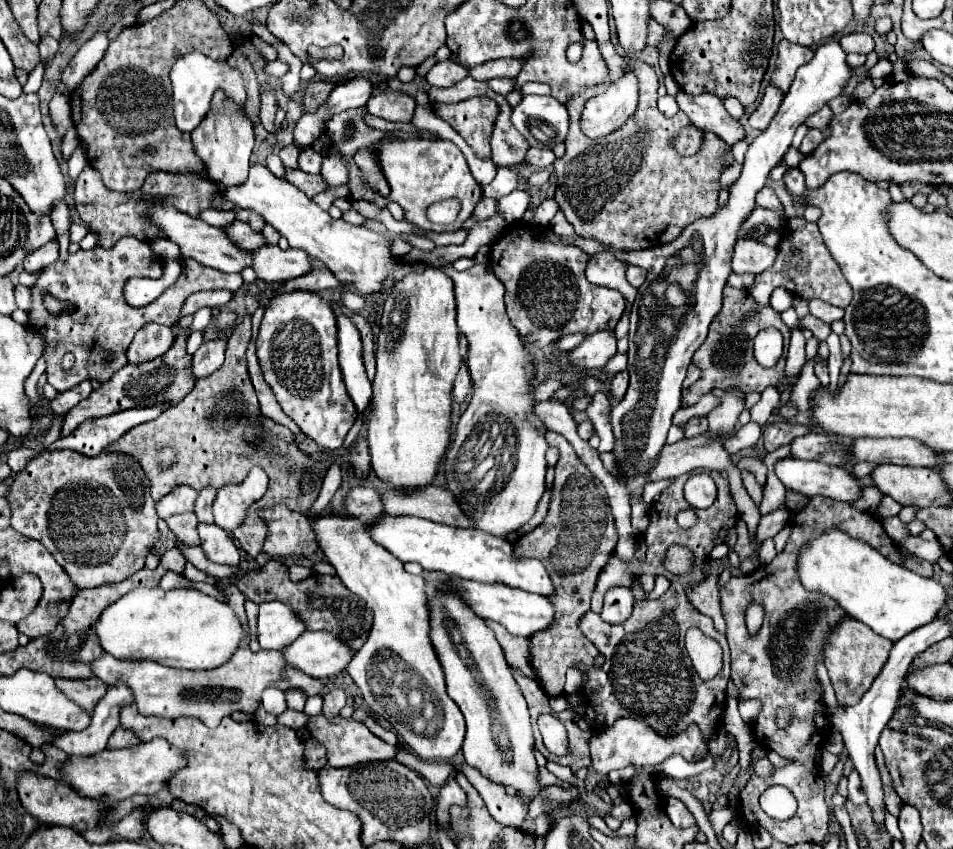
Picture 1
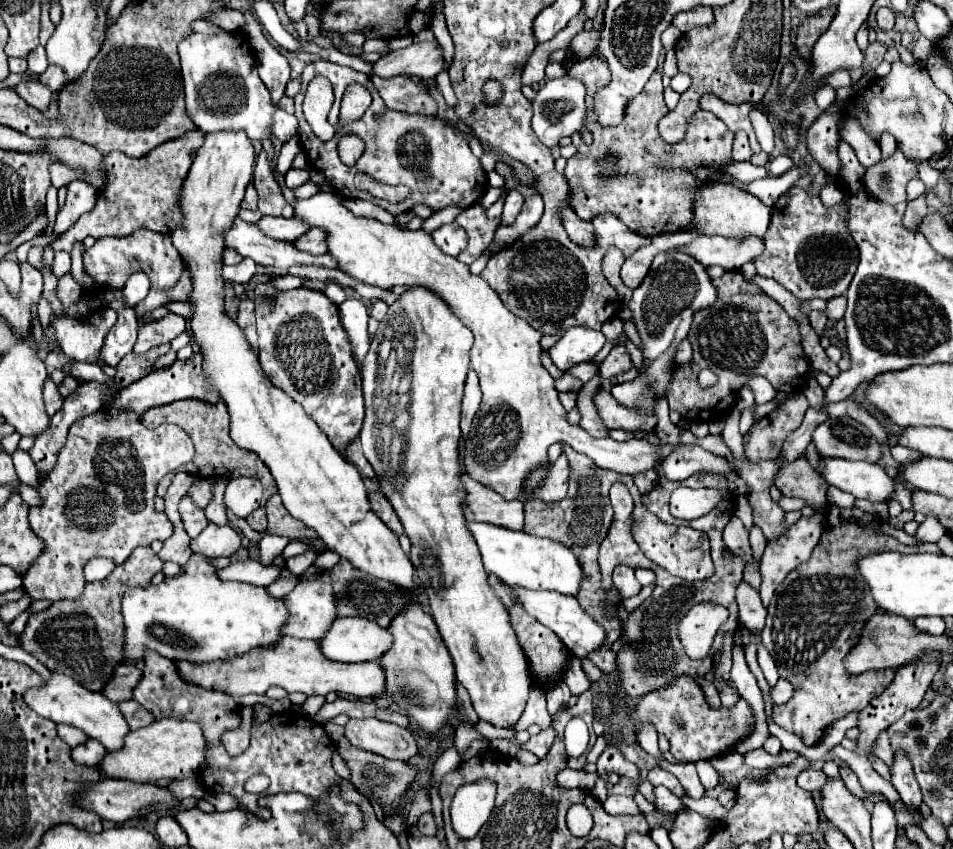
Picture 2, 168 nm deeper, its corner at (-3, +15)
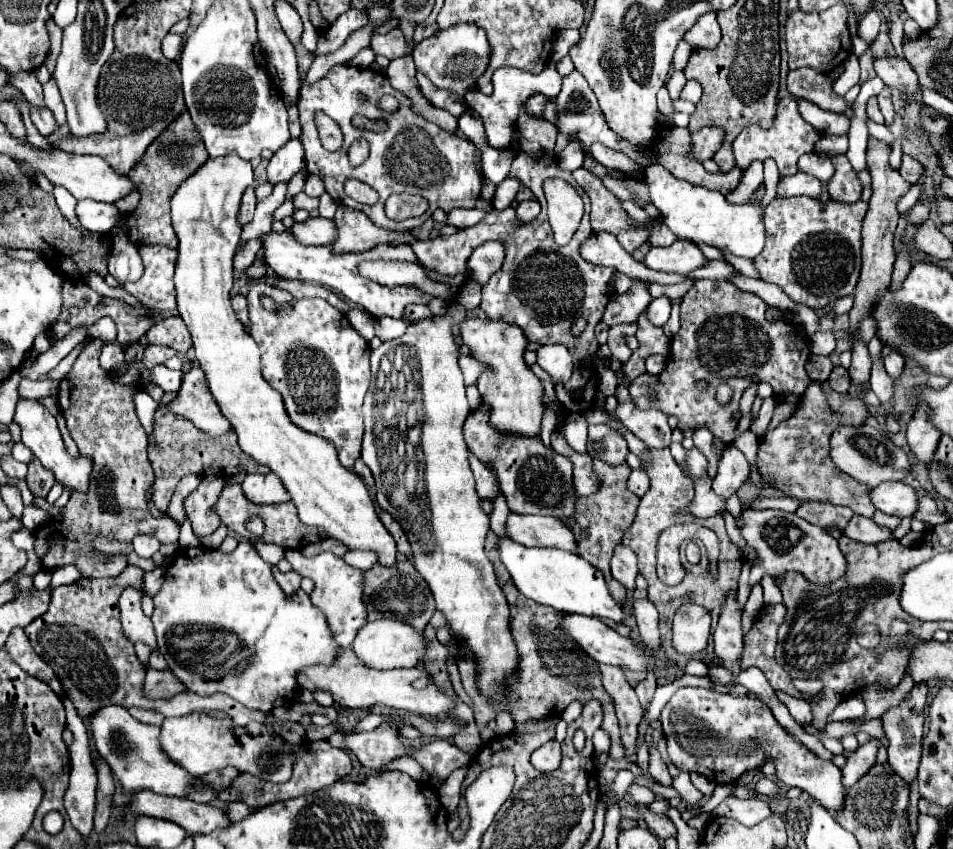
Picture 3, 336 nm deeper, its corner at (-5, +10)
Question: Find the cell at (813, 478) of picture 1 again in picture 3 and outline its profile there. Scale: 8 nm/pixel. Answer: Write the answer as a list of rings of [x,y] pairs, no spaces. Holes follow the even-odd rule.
[[[882,482],[870,488],[868,496],[880,512],[896,514],[900,518],[912,516],[916,512],[918,494],[912,486],[906,486],[904,482]]]

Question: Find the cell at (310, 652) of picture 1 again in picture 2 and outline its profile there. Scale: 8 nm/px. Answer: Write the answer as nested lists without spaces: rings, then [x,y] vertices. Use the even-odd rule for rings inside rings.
[[[338,617],[320,647],[332,661],[366,663],[378,661],[392,643],[392,633],[366,617]]]

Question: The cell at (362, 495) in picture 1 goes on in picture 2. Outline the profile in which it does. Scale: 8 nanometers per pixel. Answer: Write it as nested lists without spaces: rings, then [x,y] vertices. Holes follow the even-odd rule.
[[[374,491],[374,493],[370,493],[368,495],[368,499],[370,499],[370,505],[372,505],[372,511],[400,537],[402,533],[404,533],[404,529],[402,529],[402,523],[400,523],[400,519],[396,517],[396,513],[394,513],[394,509],[392,509],[392,505],[388,503],[388,499],[380,493],[380,491]]]

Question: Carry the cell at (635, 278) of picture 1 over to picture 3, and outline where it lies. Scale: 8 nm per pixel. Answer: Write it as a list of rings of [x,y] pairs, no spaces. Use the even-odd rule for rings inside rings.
[[[634,280],[634,286],[616,296],[604,312],[604,324],[608,326],[616,326],[616,324],[624,324],[624,322],[636,322],[638,316],[646,310],[648,302],[652,300],[650,292],[648,292],[648,282],[646,280]]]

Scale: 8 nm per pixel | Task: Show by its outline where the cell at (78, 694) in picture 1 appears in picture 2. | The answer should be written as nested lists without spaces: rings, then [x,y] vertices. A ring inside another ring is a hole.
[[[120,665],[114,673],[114,679],[106,685],[104,695],[116,703],[132,699],[132,691],[138,687],[140,681],[142,681],[142,669],[138,669],[136,665]]]

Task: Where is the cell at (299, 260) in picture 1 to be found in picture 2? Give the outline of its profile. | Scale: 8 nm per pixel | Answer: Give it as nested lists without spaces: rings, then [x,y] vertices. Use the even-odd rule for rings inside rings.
[[[312,227],[306,235],[302,235],[298,241],[294,241],[294,245],[312,255],[324,255],[326,253],[326,231]]]

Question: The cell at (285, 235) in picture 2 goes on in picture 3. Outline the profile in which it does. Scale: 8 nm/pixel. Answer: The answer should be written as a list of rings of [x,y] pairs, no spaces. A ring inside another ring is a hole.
[[[306,218],[304,222],[296,222],[290,230],[294,240],[306,246],[324,246],[332,242],[332,220],[326,218]]]

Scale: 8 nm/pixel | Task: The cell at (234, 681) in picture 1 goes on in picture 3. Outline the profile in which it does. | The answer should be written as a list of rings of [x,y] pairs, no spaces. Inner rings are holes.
[[[336,650],[336,656],[332,664],[328,666],[310,666],[298,672],[296,682],[300,688],[310,690],[310,692],[328,692],[332,694],[334,702],[340,704],[342,708],[372,708],[376,704],[384,704],[388,708],[420,714],[420,716],[438,716],[446,714],[454,704],[448,696],[444,696],[434,682],[430,682],[424,690],[412,688],[412,682],[420,676],[424,676],[424,670],[416,668],[398,668],[398,670],[372,670],[364,666],[352,650]]]

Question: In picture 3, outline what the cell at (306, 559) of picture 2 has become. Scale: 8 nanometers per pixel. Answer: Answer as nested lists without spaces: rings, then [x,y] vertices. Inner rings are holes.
[[[286,550],[286,560],[292,564],[294,572],[310,578],[316,584],[314,592],[310,594],[312,604],[326,616],[336,644],[350,648],[352,638],[356,636],[356,630],[366,622],[366,608],[362,604],[362,588],[360,588],[362,570],[348,566],[342,558],[336,558],[334,554],[328,554],[328,552],[306,558],[298,550]]]

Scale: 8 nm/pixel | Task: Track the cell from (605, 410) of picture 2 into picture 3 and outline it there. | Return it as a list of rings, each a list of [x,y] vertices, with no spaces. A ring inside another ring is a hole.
[[[698,280],[682,298],[682,326],[678,334],[672,336],[670,358],[664,372],[658,376],[642,374],[628,384],[634,406],[638,410],[654,408],[666,416],[676,416],[682,432],[706,426],[718,440],[730,444],[740,420],[738,402],[750,384],[768,382],[774,388],[774,394],[792,394],[800,398],[810,386],[810,376],[804,368],[810,360],[806,336],[798,326],[794,328],[792,322],[768,320],[766,310],[768,304],[760,296],[736,288],[732,282]],[[698,380],[708,380],[710,386],[706,390],[698,390]],[[720,384],[728,384],[732,388],[732,400],[724,406],[714,400]],[[646,386],[656,390],[656,402],[648,402]]]

